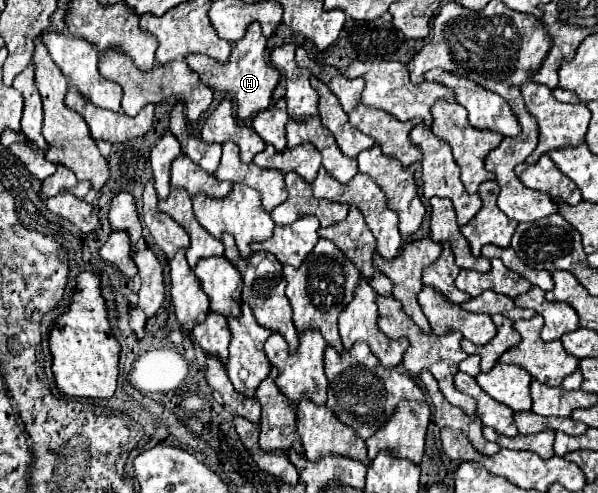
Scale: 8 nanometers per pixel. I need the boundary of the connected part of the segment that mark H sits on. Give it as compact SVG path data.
M252 23L246 35L232 47L232 57L226 65L220 65L218 61L212 61L210 57L204 57L204 55L192 55L192 57L186 57L184 61L188 63L190 69L194 69L200 75L204 85L208 85L214 93L224 93L226 97L232 97L238 107L236 109L238 119L246 121L248 117L272 105L272 93L280 81L280 71L266 59L266 49L268 49L268 41L262 35L260 25Z

